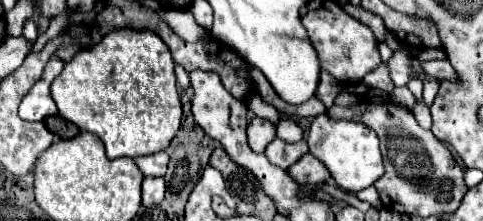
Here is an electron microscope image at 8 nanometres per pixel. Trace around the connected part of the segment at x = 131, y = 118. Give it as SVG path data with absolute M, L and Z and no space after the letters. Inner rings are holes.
M111 31L101 39L101 43L93 45L91 49L81 49L69 63L65 63L61 75L53 79L51 97L61 117L47 117L47 129L59 139L71 139L79 133L79 129L95 133L103 141L109 159L159 153L169 147L181 123L181 99L173 73L173 57L169 47L159 39L159 35L151 31Z

